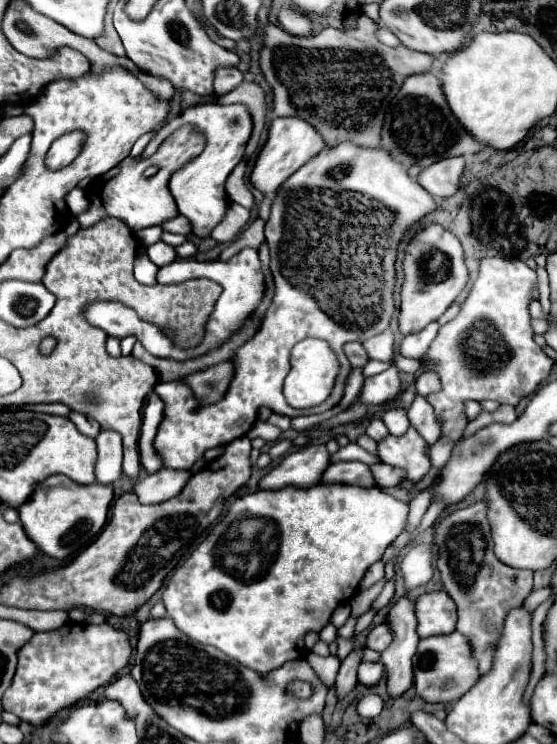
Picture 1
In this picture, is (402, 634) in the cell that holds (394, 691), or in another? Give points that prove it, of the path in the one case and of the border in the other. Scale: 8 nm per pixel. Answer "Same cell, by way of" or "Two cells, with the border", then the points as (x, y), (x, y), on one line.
Same cell, by way of (396, 667)

